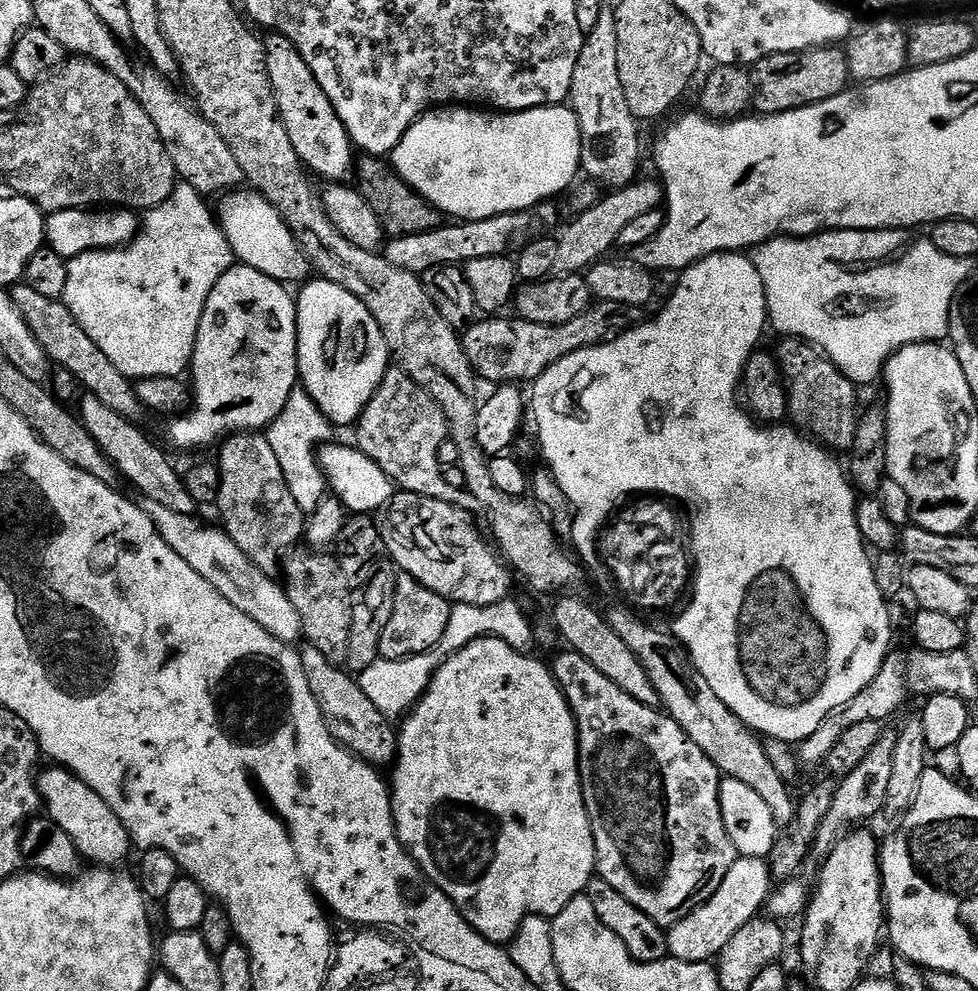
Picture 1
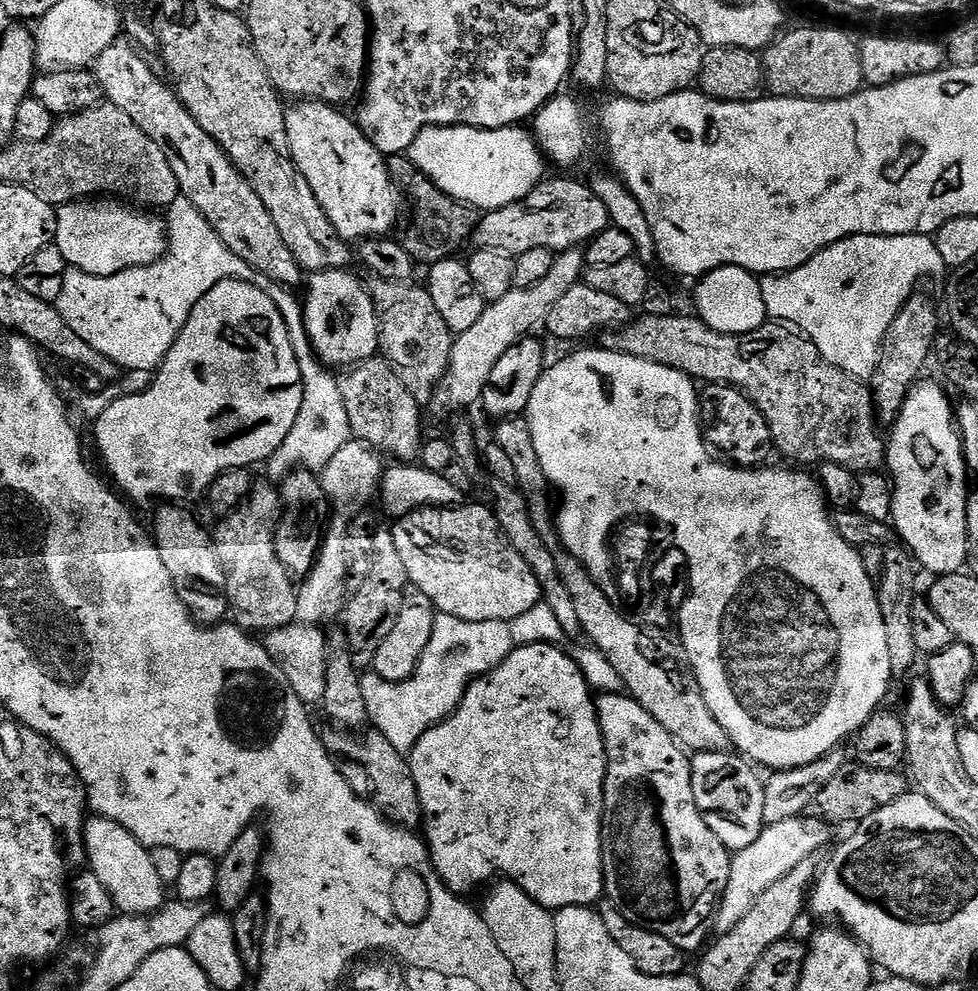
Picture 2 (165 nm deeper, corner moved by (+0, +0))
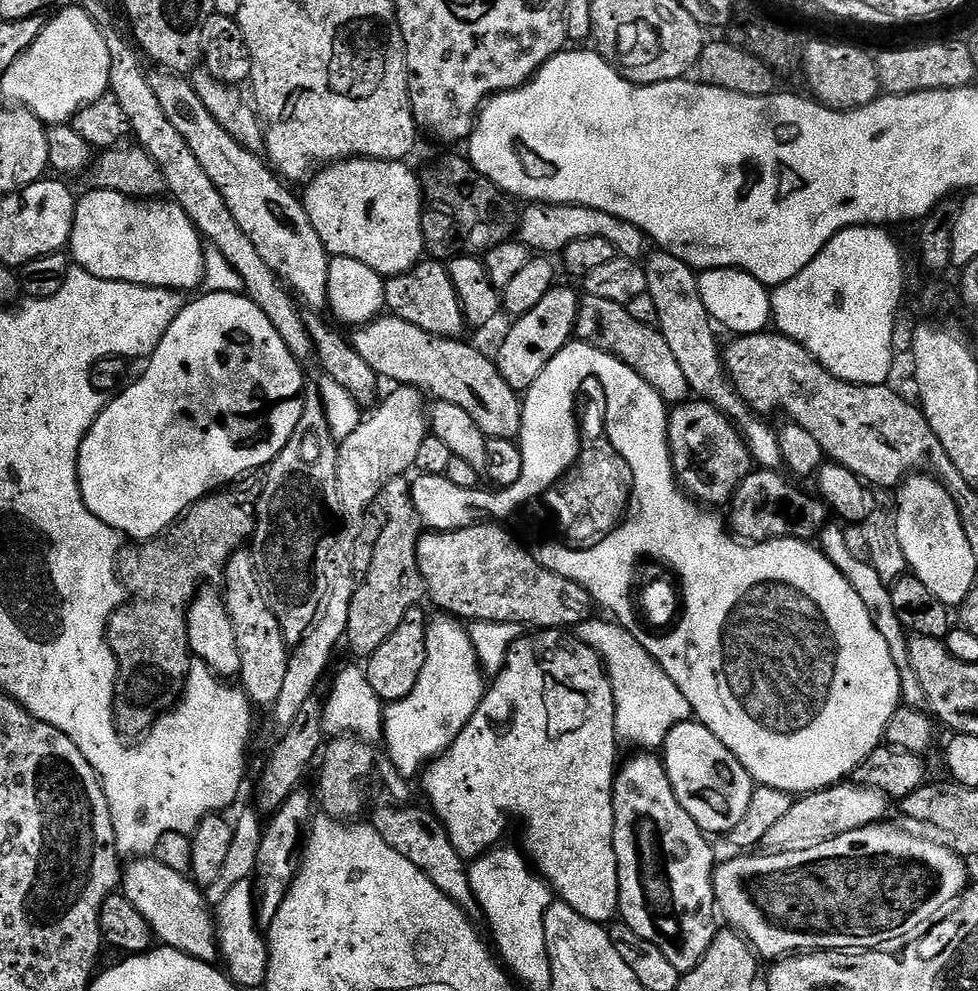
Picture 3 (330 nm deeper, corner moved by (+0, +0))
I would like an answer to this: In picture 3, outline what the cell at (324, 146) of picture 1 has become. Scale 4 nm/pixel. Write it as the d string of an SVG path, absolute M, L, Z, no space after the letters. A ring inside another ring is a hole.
M338 160L319 169L307 181L308 189L302 192L304 209L314 230L318 230L318 238L322 238L329 257L354 258L354 262L370 266L370 270L385 278L408 272L420 263L426 252L422 234L424 194L421 177L417 173L415 176L408 166L398 160Z

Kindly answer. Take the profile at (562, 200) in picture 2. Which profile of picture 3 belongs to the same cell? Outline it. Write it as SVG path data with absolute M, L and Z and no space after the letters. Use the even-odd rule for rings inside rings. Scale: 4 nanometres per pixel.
M533 204L523 209L518 220L518 239L533 253L563 253L570 242L578 242L578 238L606 238L616 247L617 253L627 260L643 261L650 251L648 236L634 222L614 218L614 214L606 214L602 210L594 210L586 206L570 206L569 204Z

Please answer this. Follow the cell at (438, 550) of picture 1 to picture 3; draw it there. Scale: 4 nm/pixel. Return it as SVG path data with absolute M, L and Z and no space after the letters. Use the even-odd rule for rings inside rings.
M479 522L466 529L449 532L425 531L418 542L418 566L422 570L427 595L437 604L441 613L464 622L493 620L523 624L532 630L575 630L578 625L593 619L594 601L578 582L562 578L546 570L496 522Z

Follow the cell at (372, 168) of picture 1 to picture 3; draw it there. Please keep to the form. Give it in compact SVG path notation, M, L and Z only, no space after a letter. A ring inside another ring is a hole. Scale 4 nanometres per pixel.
M463 155L448 156L422 172L422 191L424 247L433 260L447 262L456 256L483 257L494 246L517 235L518 208L516 212L513 197L478 174Z

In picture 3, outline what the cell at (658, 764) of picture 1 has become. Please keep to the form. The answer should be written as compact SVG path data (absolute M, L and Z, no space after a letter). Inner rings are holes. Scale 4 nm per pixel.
M644 750L632 754L628 761L623 761L617 771L616 782L612 789L614 806L614 854L618 862L618 898L620 899L619 919L634 934L654 942L666 958L670 958L674 970L682 974L694 970L700 960L710 950L718 931L718 905L712 877L718 867L718 859L712 853L709 837L682 810L682 802L674 794L674 786L664 768L663 759L651 751Z

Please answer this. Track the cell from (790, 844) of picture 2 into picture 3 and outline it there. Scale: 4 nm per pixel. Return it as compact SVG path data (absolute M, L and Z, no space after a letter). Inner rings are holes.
M841 782L833 788L824 788L821 792L810 792L793 799L790 811L778 821L777 825L766 834L763 842L765 849L774 852L793 852L794 850L810 850L810 846L822 846L822 842L830 842L842 834L850 834L850 830L862 830L871 824L879 824L888 812L890 797L873 788L867 788L855 782Z

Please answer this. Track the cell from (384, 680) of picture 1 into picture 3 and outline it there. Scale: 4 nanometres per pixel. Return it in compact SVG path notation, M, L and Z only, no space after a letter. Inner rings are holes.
M447 614L433 615L428 621L426 666L422 666L422 674L418 674L418 683L406 698L391 701L384 710L387 759L401 776L419 777L436 757L447 752L458 734L462 734L484 697L484 675L486 672L472 645L469 629Z

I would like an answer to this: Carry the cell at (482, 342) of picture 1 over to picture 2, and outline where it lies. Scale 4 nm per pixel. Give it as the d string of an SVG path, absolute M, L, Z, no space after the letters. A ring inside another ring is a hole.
M640 314L637 320L635 317L623 326L613 326L601 331L598 344L606 352L625 352L627 356L660 362L684 372L697 382L734 384L741 388L766 418L775 451L781 452L788 459L785 461L793 465L808 466L804 464L816 460L815 462L820 464L846 466L854 474L874 472L885 467L886 440L885 437L880 437L882 428L876 418L876 408L872 405L871 387L865 381L854 378L838 370L838 366L826 362L826 358L818 354L818 346L814 346L814 342L810 342L803 332L797 332L795 328L779 322L765 322L753 332L735 336L714 330L709 324L705 324L699 315L691 315Z

